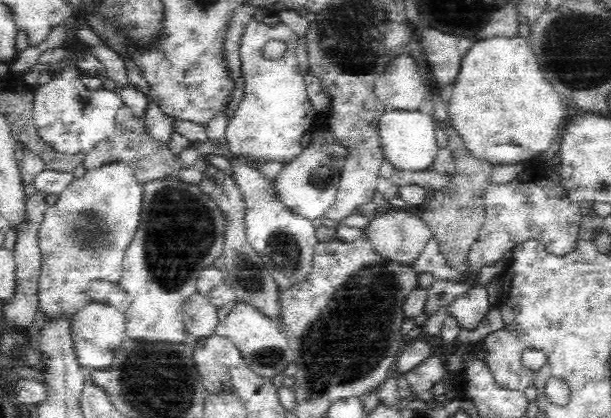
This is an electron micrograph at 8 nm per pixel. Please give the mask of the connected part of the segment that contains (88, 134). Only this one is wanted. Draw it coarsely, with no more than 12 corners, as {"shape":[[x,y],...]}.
{"shape":[[78,66],[32,84],[34,126],[56,152],[90,152],[116,128],[118,92]]}

